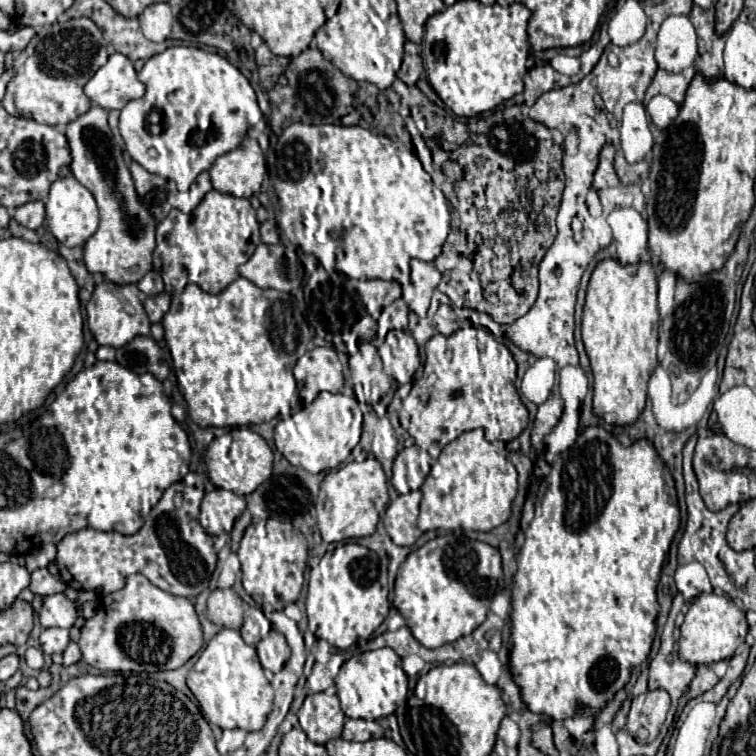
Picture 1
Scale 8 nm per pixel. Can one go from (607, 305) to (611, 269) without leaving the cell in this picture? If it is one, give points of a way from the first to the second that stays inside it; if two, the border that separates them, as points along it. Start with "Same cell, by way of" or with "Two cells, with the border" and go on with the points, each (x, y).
Same cell, by way of (606, 296)

